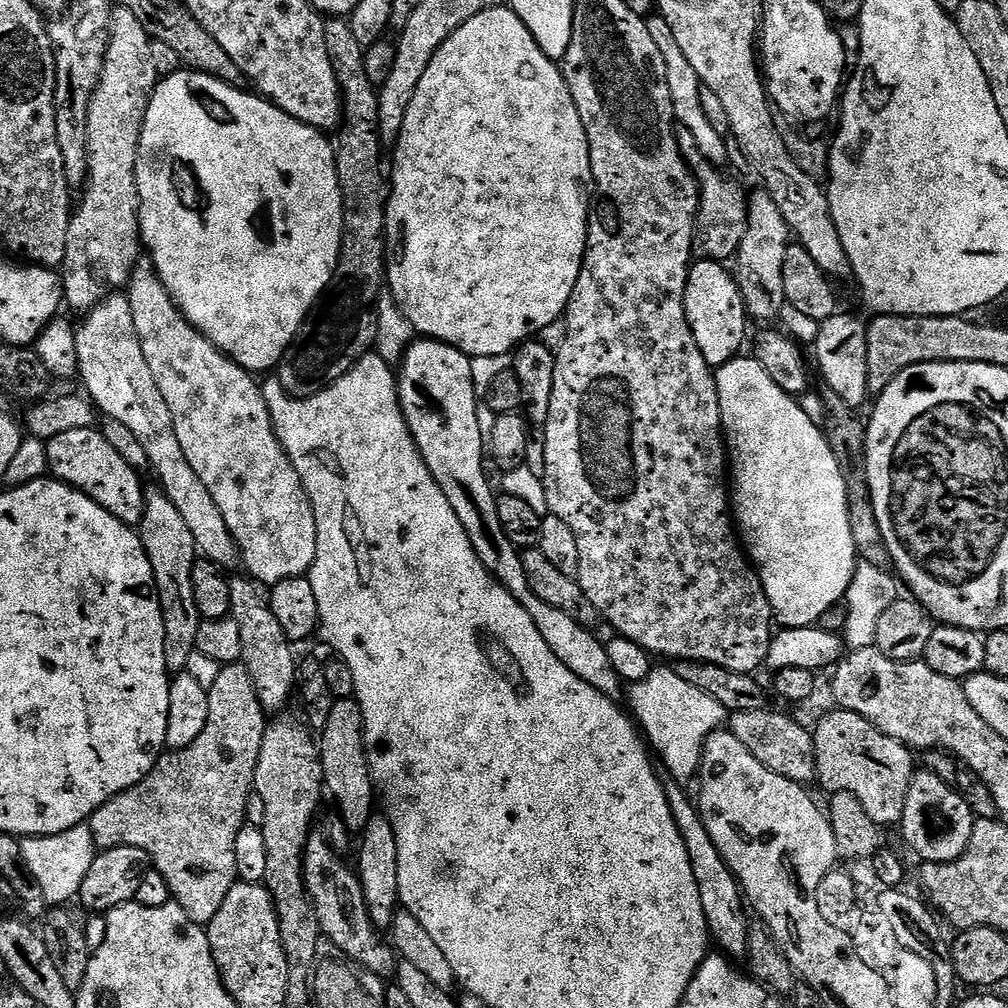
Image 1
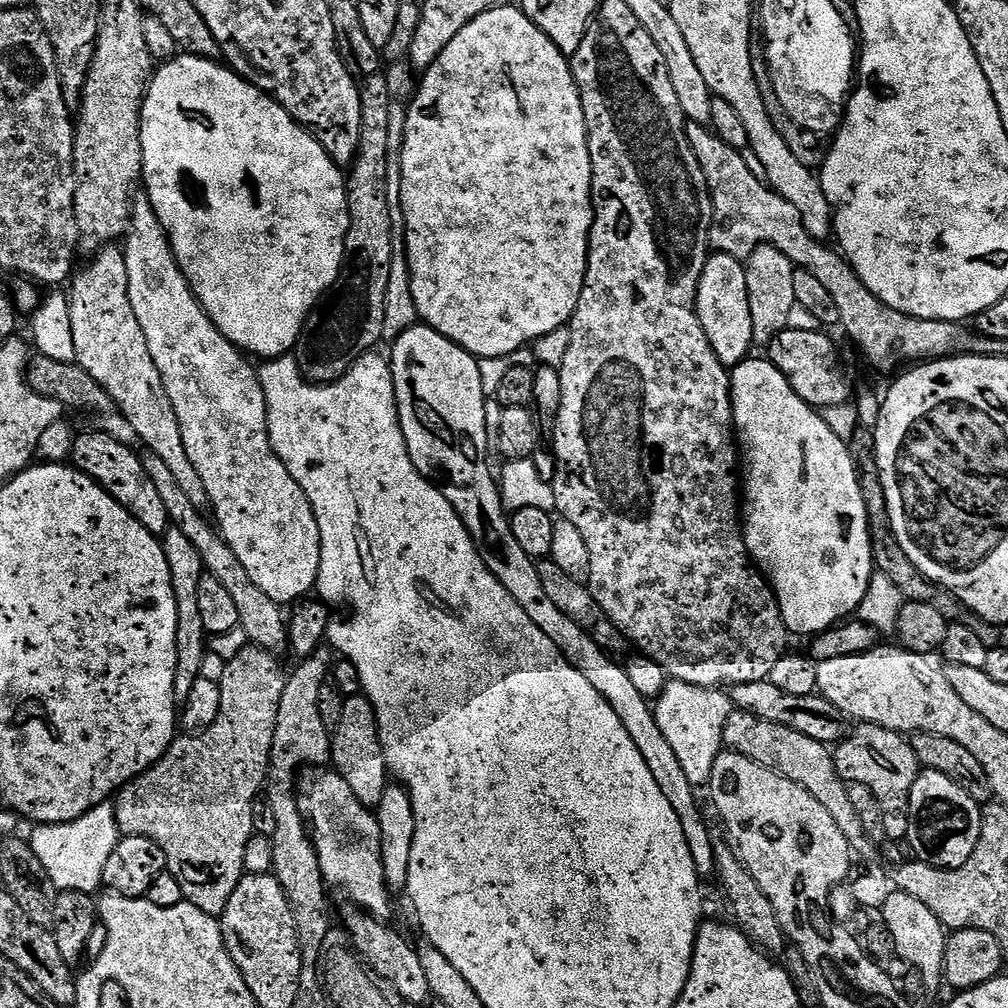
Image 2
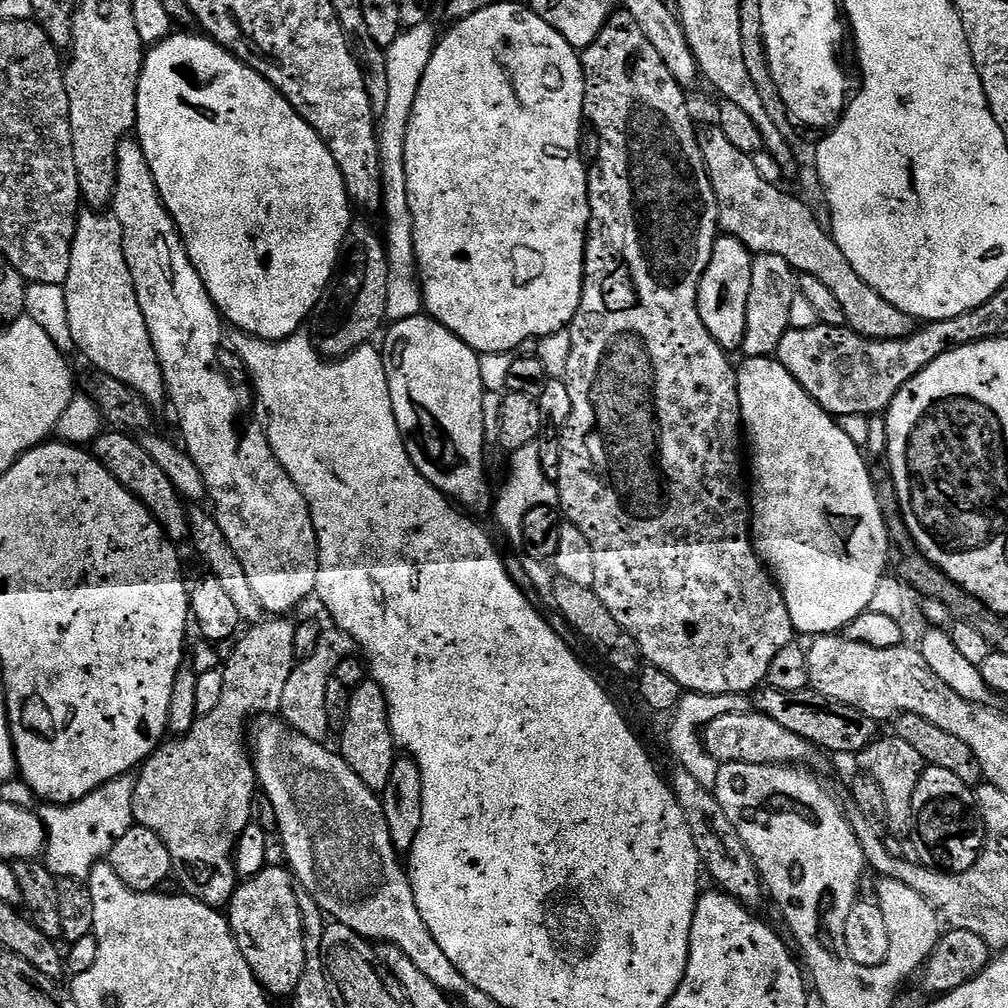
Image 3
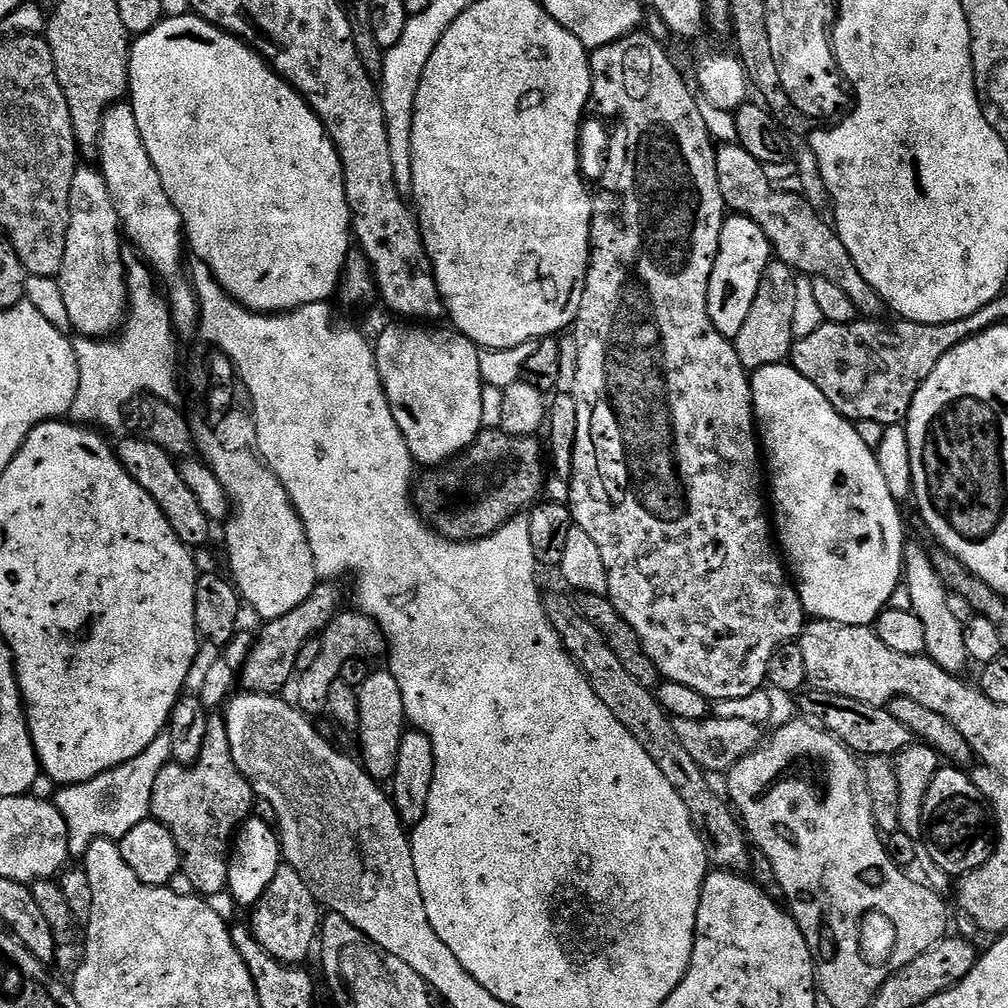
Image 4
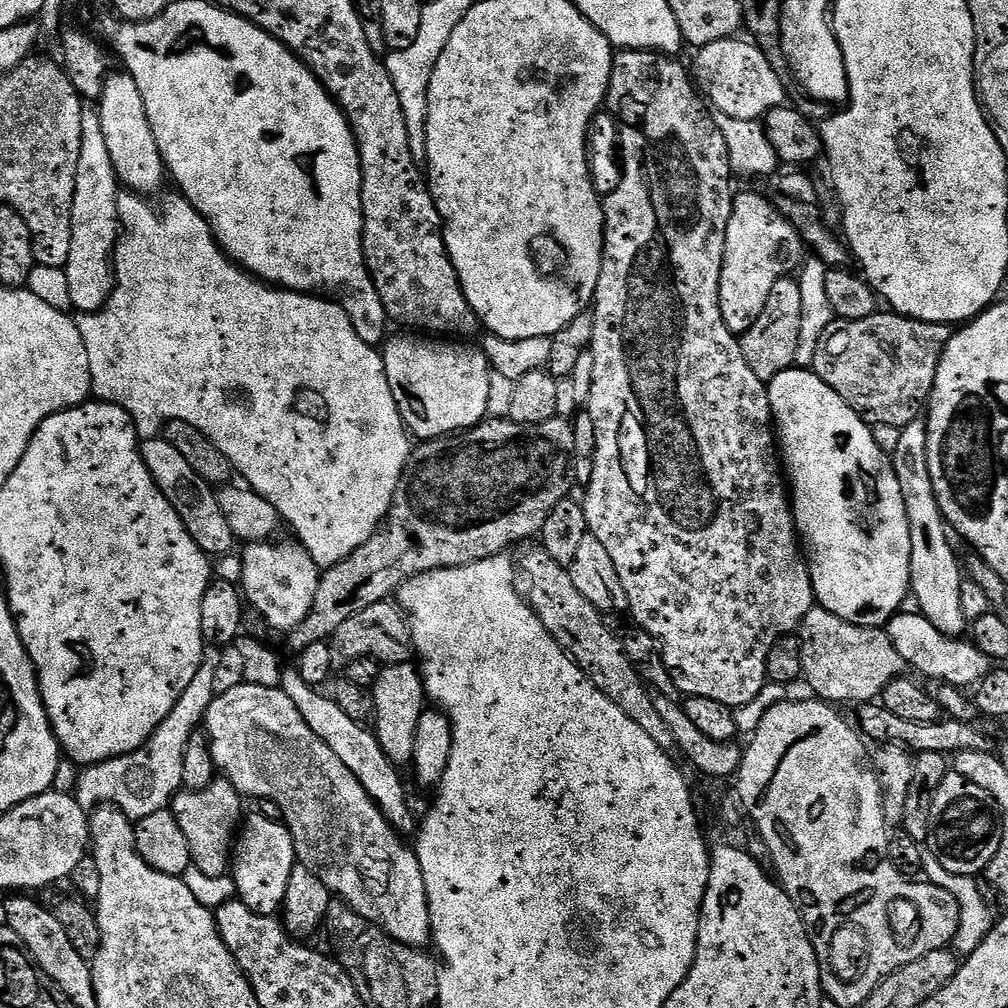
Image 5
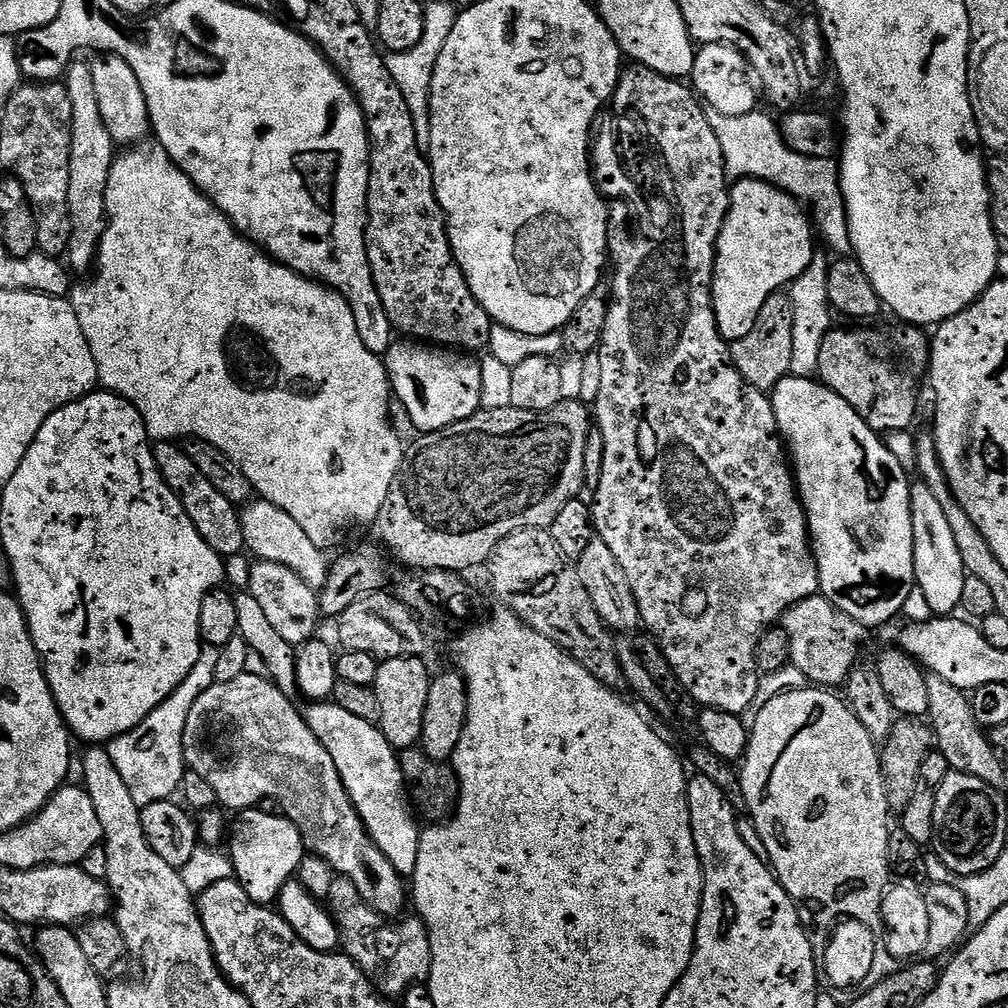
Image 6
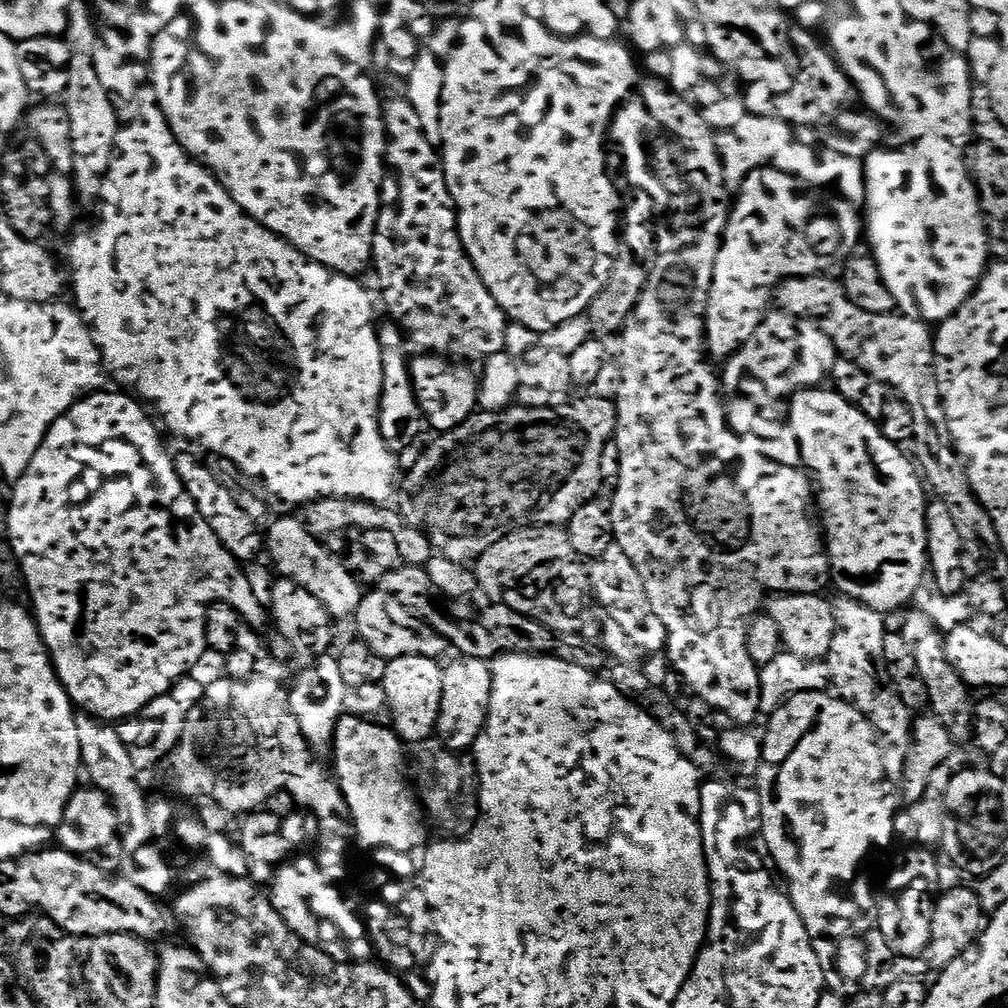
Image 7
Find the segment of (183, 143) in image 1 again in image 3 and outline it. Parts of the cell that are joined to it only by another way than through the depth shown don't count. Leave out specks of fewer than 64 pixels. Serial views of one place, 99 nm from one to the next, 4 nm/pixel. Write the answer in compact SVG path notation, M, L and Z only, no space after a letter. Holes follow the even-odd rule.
M173 34L160 44L149 47L144 57L144 69L140 72L138 82L138 106L136 107L135 135L146 154L146 162L150 166L150 174L154 174L154 182L166 210L172 215L176 229L184 240L186 254L198 270L210 298L216 303L221 317L229 325L236 327L241 333L255 336L257 340L285 340L288 336L297 335L300 328L316 310L316 304L322 294L332 283L336 266L340 263L340 251L348 229L354 223L353 205L348 198L346 182L342 178L342 170L338 170L338 162L334 162L334 154L322 142L310 125L305 122L298 110L290 106L287 98L279 92L262 74L253 68L247 68L237 56L227 52L223 46L207 35L179 36Z

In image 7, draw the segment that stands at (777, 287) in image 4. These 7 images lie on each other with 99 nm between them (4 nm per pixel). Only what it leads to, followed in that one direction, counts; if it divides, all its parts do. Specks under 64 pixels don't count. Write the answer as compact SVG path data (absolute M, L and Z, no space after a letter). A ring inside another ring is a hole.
M779 310L765 312L758 330L750 334L750 342L743 344L733 356L727 357L725 364L728 365L724 372L722 368L723 387L729 393L736 392L732 394L737 397L757 402L780 400L784 395L787 397L794 388L792 371L796 369L796 356L800 353L799 337L800 330L795 316Z

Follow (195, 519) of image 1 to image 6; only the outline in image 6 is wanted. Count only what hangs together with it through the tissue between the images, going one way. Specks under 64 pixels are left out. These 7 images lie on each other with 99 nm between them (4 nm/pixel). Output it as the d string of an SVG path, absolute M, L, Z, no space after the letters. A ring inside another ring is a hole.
M73 62L68 65L66 75L62 83L70 94L70 110L72 111L72 141L70 142L70 194L68 205L70 206L70 222L72 232L66 253L66 264L73 273L84 272L88 267L95 265L100 250L100 240L104 236L104 230L110 219L106 210L106 186L110 182L110 170L112 161L118 155L118 145L110 138L110 130L106 130L106 122L102 120L102 110L98 106L98 98L94 91L94 74L87 63Z

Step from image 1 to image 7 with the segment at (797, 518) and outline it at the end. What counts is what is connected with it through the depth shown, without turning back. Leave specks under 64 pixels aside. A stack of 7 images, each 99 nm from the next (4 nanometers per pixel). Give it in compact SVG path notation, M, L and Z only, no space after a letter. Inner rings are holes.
M824 386L800 388L791 397L792 405L788 408L786 419L798 438L804 467L814 481L814 500L822 521L830 572L834 584L836 580L845 597L864 603L870 610L883 614L899 613L905 607L903 604L915 597L918 586L925 583L930 568L924 500L926 488L917 465L904 456L899 444L887 440L880 433L877 421L858 411L839 392L827 392L826 389Z

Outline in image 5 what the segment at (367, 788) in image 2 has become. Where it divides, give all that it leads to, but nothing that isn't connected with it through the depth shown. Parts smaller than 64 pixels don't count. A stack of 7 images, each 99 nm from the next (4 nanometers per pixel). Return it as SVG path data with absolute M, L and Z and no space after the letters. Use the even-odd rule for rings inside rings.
M415 663L390 664L381 667L376 685L370 689L372 696L372 711L376 728L374 735L388 759L397 766L406 765L412 758L414 734L418 730L418 718L426 708L426 693L424 682Z

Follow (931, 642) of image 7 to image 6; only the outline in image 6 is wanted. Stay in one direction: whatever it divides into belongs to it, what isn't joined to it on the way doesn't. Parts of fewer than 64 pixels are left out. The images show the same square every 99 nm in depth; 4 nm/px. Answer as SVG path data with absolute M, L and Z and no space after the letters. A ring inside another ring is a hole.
M931 674L926 675L926 691L930 697L927 719L934 733L934 744L942 758L946 758L949 769L953 772L965 772L974 778L982 778L982 782L1003 789L1005 761L992 745L985 729L981 728L980 723L974 718L969 693L946 682L946 678L938 678Z

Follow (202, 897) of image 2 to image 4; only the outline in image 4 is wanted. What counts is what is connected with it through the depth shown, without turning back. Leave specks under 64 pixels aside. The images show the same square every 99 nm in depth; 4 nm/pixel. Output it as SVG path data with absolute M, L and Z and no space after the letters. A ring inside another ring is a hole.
M332 582L317 583L316 589L290 614L282 614L282 618L269 620L263 625L261 630L261 640L258 639L251 645L251 652L244 662L244 667L238 672L238 677L245 684L247 691L252 694L276 694L280 687L293 679L295 659L298 652L304 646L304 641L312 637L319 637L328 624L341 611L340 592L337 585ZM292 676L292 677L291 677ZM220 718L209 719L208 736L204 740L204 748L195 764L185 766L169 762L158 774L158 782L154 782L152 795L152 816L160 824L165 824L174 834L174 842L180 851L183 879L192 883L191 891L204 898L213 898L228 886L228 857L230 845L241 824L253 815L252 800L254 793L243 774L238 770L234 758L230 754L230 742L224 729L224 721Z

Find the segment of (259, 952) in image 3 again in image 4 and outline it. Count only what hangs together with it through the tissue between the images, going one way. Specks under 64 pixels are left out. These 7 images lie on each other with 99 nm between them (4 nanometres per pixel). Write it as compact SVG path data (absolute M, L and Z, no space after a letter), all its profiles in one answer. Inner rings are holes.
M281 863L274 882L270 882L266 894L262 894L252 914L252 934L275 960L289 966L300 966L311 952L313 955L314 945L322 927L322 908L315 894L309 890L308 884L291 864Z

